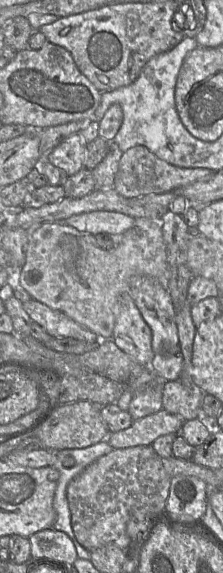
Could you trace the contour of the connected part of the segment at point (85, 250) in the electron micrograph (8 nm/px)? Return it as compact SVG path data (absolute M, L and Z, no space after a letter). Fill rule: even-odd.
M135 218L133 226L123 234L118 248L113 251L98 247L94 235L64 223L42 223L30 231L20 283L33 300L65 314L100 339L111 339L115 306L123 292L130 293L130 279L134 275L156 278L168 292L166 244L157 220Z

